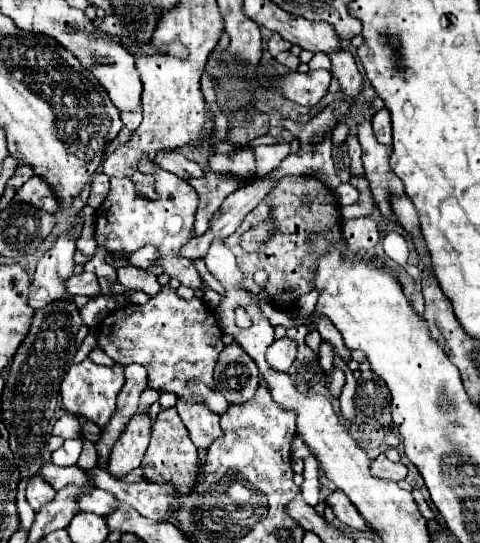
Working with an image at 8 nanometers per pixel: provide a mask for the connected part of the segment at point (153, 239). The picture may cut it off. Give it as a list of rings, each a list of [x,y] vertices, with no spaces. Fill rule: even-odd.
[[[144,161],[140,169],[156,177],[156,193],[160,199],[150,201],[138,197],[130,179],[110,179],[110,193],[106,201],[96,209],[96,243],[106,247],[108,253],[134,253],[134,249],[152,243],[160,253],[158,265],[162,265],[172,279],[178,279],[182,285],[188,285],[192,289],[200,289],[202,279],[194,263],[180,259],[178,255],[180,247],[194,237],[194,215],[198,207],[196,189],[188,181],[176,177],[174,173],[158,169],[148,161]]]

